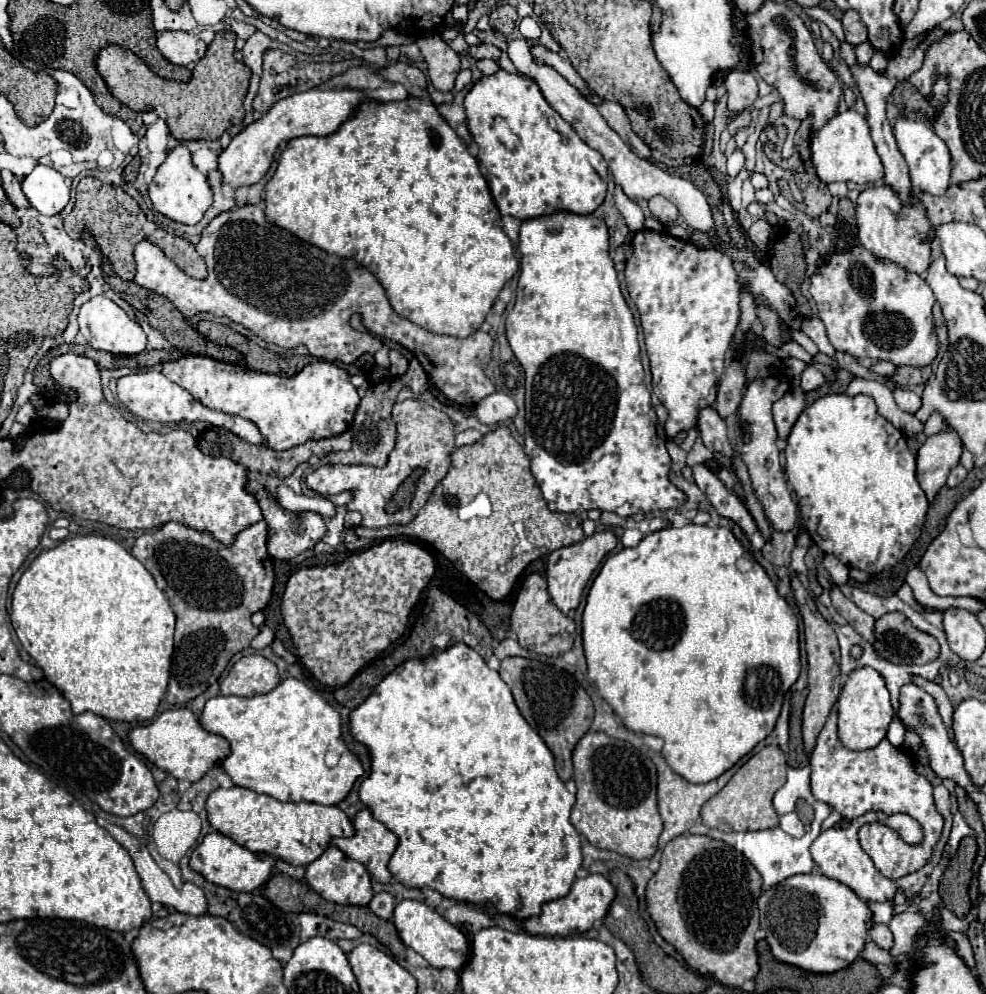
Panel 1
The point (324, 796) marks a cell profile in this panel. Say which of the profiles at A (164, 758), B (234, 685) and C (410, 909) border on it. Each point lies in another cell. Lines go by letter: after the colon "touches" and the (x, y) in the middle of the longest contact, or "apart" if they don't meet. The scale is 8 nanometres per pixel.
A: touches (216, 734)
B: touches (251, 696)
C: apart

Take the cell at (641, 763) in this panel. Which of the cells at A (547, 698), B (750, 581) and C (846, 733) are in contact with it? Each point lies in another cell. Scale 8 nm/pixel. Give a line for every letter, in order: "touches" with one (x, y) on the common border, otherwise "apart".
A: touches (572, 753)
B: touches (630, 744)
C: apart

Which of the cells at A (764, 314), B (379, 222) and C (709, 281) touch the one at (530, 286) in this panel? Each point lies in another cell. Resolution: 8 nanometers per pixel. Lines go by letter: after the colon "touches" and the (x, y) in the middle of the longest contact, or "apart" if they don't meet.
A: apart
B: touches (518, 255)
C: touches (665, 432)

